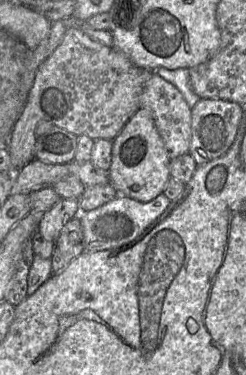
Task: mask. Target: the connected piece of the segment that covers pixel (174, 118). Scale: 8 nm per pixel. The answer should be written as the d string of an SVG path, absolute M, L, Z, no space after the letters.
M153 72L140 97L140 108L148 109L161 136L170 161L189 151L191 143L191 108L175 85Z

